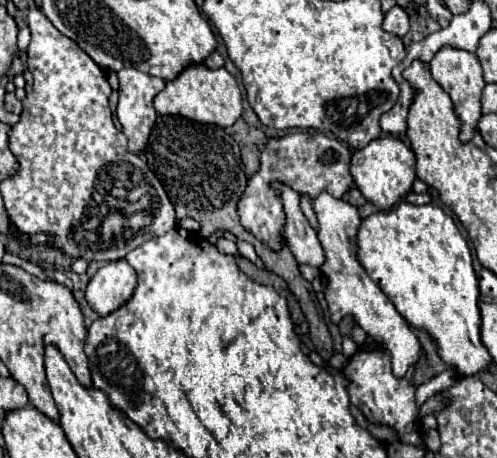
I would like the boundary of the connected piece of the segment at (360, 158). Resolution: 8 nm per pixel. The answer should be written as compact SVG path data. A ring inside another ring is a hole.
M381 137L371 141L367 147L359 149L351 157L351 175L357 189L363 197L373 203L377 209L387 211L397 205L409 191L415 181L415 153L395 137Z

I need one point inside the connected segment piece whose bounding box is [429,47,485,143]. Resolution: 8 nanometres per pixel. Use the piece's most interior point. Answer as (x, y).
(458, 72)

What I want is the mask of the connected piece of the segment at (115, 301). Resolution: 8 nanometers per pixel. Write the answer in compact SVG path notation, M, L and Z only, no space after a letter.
M125 259L111 261L109 265L101 267L89 281L85 297L91 309L105 317L107 313L113 313L115 309L119 309L119 305L125 305L131 299L131 293L135 293L135 285L135 269L131 269Z

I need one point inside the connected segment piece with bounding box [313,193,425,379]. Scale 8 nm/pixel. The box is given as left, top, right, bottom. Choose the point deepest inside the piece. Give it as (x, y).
(350, 291)

